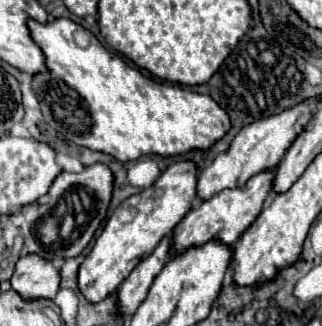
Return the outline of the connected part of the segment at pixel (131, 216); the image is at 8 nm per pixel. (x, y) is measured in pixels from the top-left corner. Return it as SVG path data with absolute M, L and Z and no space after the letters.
M183 160L171 164L153 186L129 196L117 206L103 232L97 236L91 252L79 266L79 290L87 302L101 302L111 292L115 292L119 284L129 276L129 272L137 266L137 262L141 262L141 256L149 256L155 250L157 242L161 242L163 236L171 234L171 230L189 212L191 202L195 200L195 174L197 168L193 162Z

